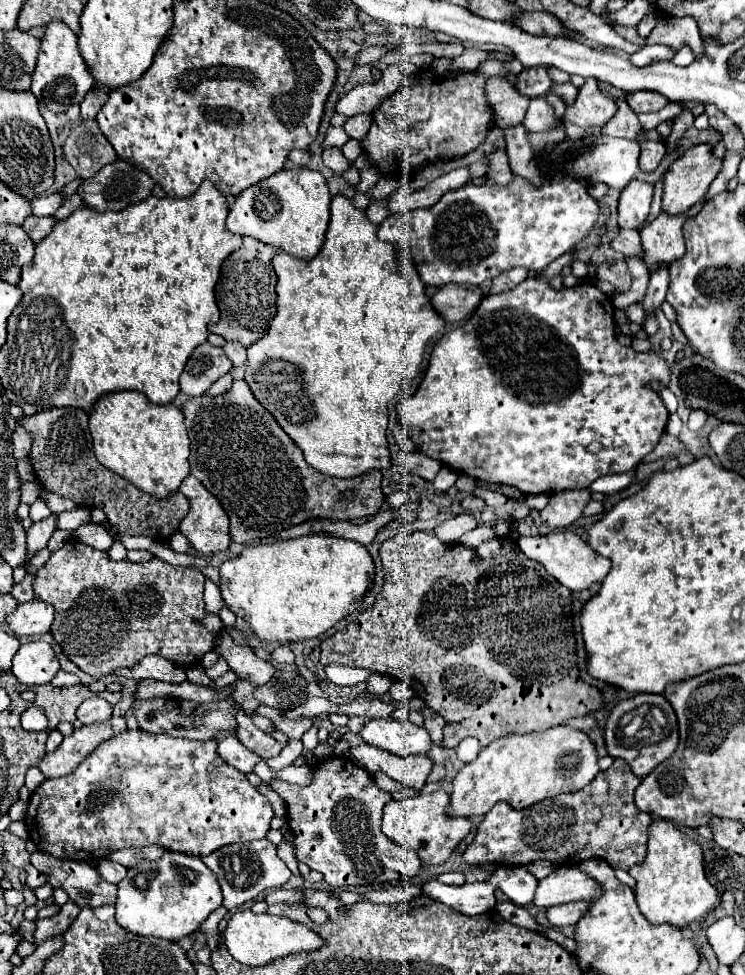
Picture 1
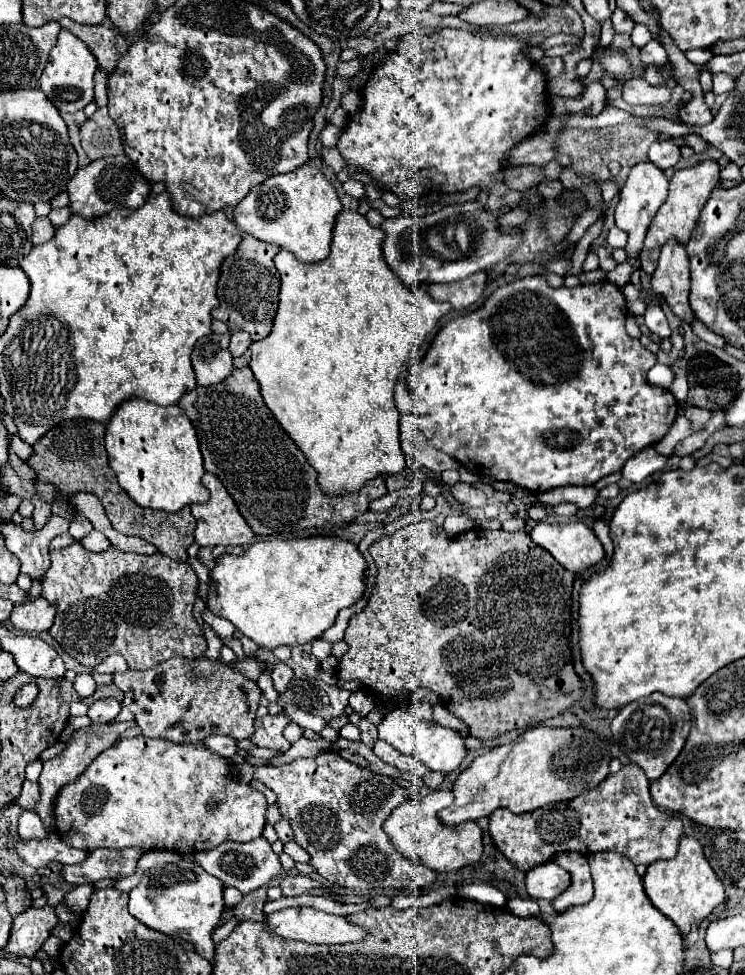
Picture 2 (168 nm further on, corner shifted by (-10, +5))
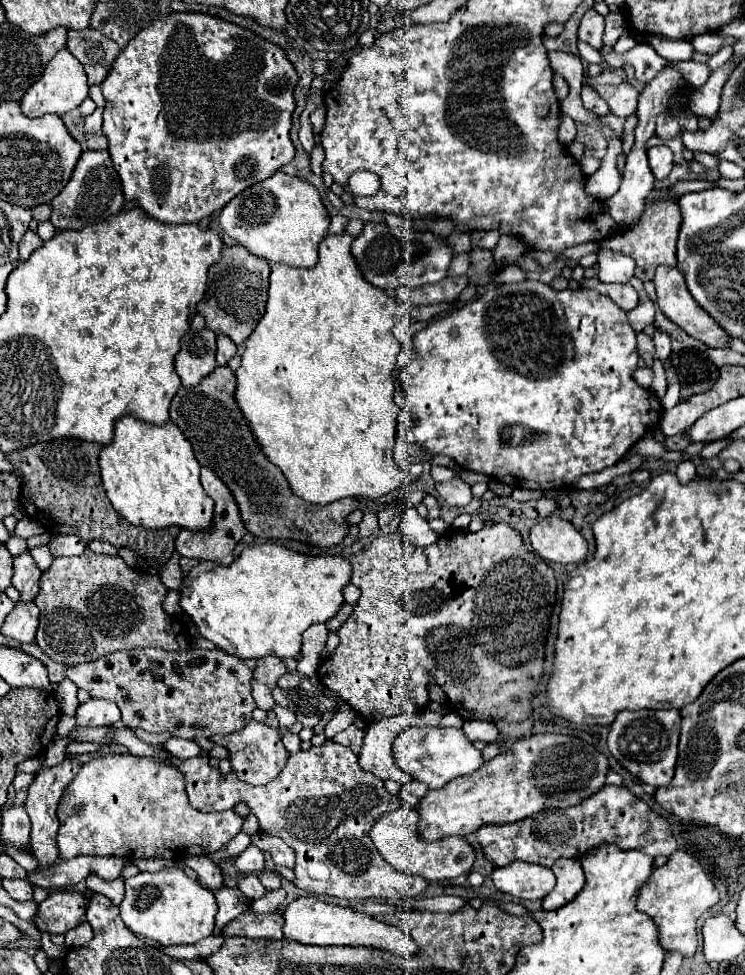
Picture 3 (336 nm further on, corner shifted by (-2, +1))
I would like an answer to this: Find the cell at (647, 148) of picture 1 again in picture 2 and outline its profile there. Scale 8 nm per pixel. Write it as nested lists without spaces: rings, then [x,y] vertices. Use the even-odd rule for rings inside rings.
[[[661,139],[661,141],[655,141],[651,147],[649,147],[649,161],[655,163],[659,169],[671,169],[679,163],[681,159],[681,149],[677,143],[669,141],[669,139]]]

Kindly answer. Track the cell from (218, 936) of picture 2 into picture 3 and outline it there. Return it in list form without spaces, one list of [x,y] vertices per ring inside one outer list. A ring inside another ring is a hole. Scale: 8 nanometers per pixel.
[[[283,888],[273,891],[267,891],[266,896],[254,900],[251,905],[251,911],[256,914],[273,912],[287,897],[287,893]]]

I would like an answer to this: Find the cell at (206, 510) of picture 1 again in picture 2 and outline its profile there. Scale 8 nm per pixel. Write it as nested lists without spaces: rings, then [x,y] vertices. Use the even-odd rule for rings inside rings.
[[[205,473],[203,485],[211,491],[211,499],[203,505],[191,505],[191,513],[197,519],[197,525],[193,531],[195,543],[199,547],[215,547],[215,545],[225,545],[225,547],[227,545],[241,545],[241,547],[245,547],[245,545],[249,545],[253,539],[253,531],[247,525],[247,521],[241,517],[235,501],[227,493],[227,489],[221,485],[221,481],[215,475]]]

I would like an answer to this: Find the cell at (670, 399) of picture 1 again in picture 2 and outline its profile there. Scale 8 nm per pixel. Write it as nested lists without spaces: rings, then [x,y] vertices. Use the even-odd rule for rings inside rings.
[[[653,365],[647,373],[647,381],[655,387],[663,387],[663,389],[669,389],[671,383],[673,383],[673,371],[667,367],[667,365]]]

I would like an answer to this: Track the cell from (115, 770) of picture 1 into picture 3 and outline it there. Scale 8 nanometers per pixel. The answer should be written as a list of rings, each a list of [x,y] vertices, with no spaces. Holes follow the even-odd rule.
[[[107,753],[85,763],[65,789],[57,817],[60,823],[57,845],[61,859],[73,859],[77,855],[117,855],[131,861],[143,857],[187,859],[195,855],[211,855],[241,833],[245,821],[245,817],[237,815],[233,809],[219,813],[199,813],[191,809],[185,793],[185,775],[173,763],[131,753]]]

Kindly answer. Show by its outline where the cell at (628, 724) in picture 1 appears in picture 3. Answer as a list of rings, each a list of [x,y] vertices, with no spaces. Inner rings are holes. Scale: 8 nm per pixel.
[[[677,709],[621,711],[609,727],[607,745],[611,755],[639,781],[649,783],[653,787],[663,787],[671,781],[675,771],[679,727],[681,727],[681,715]]]

